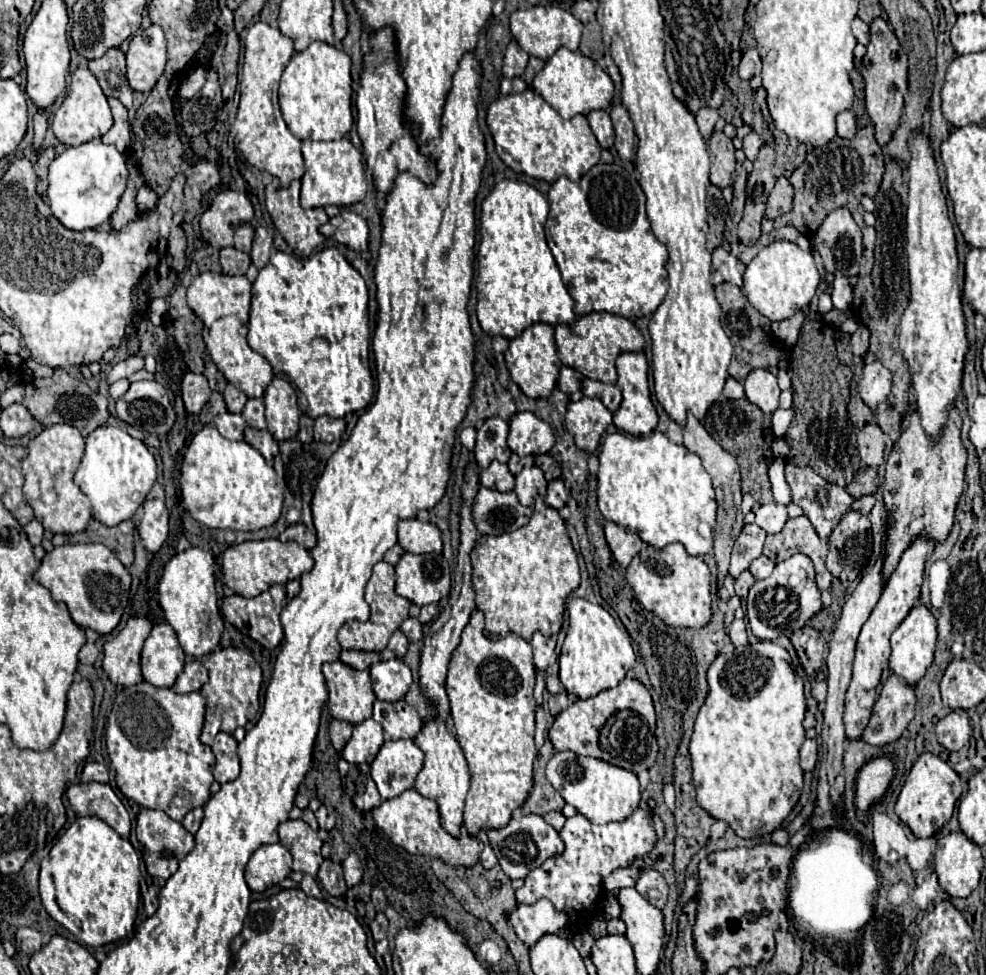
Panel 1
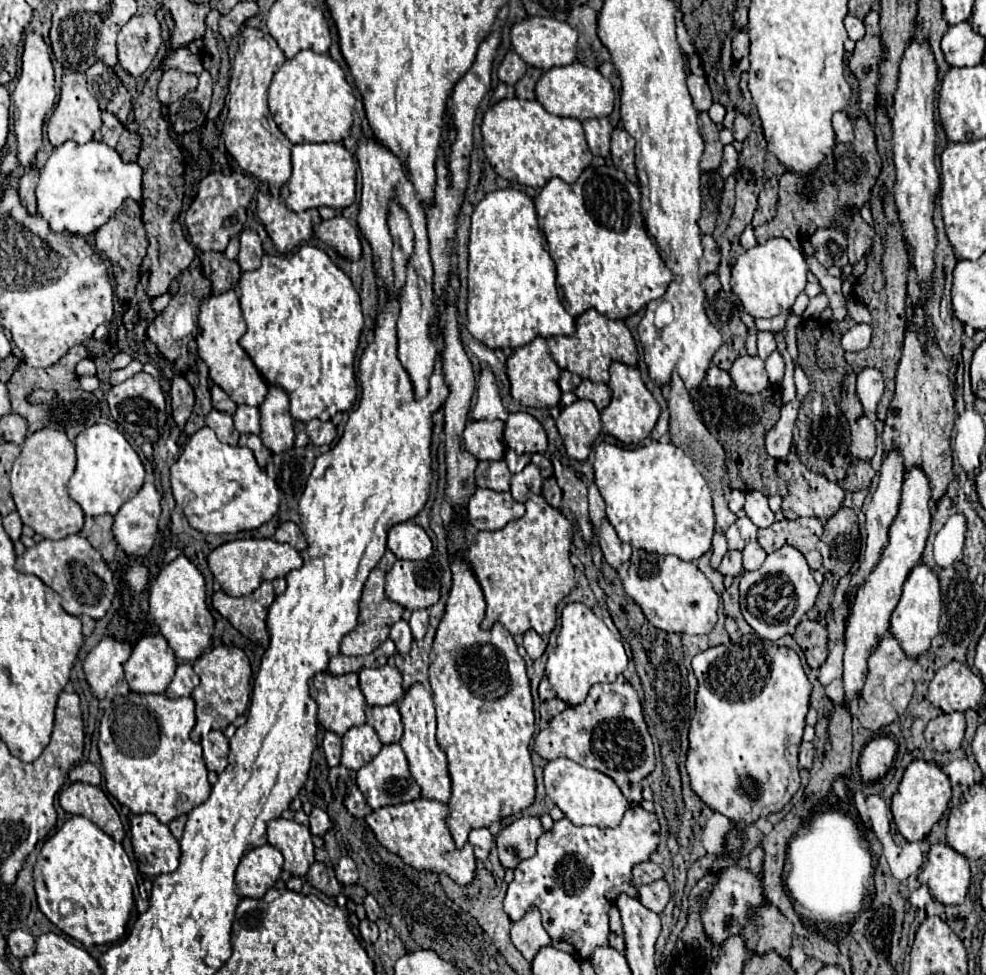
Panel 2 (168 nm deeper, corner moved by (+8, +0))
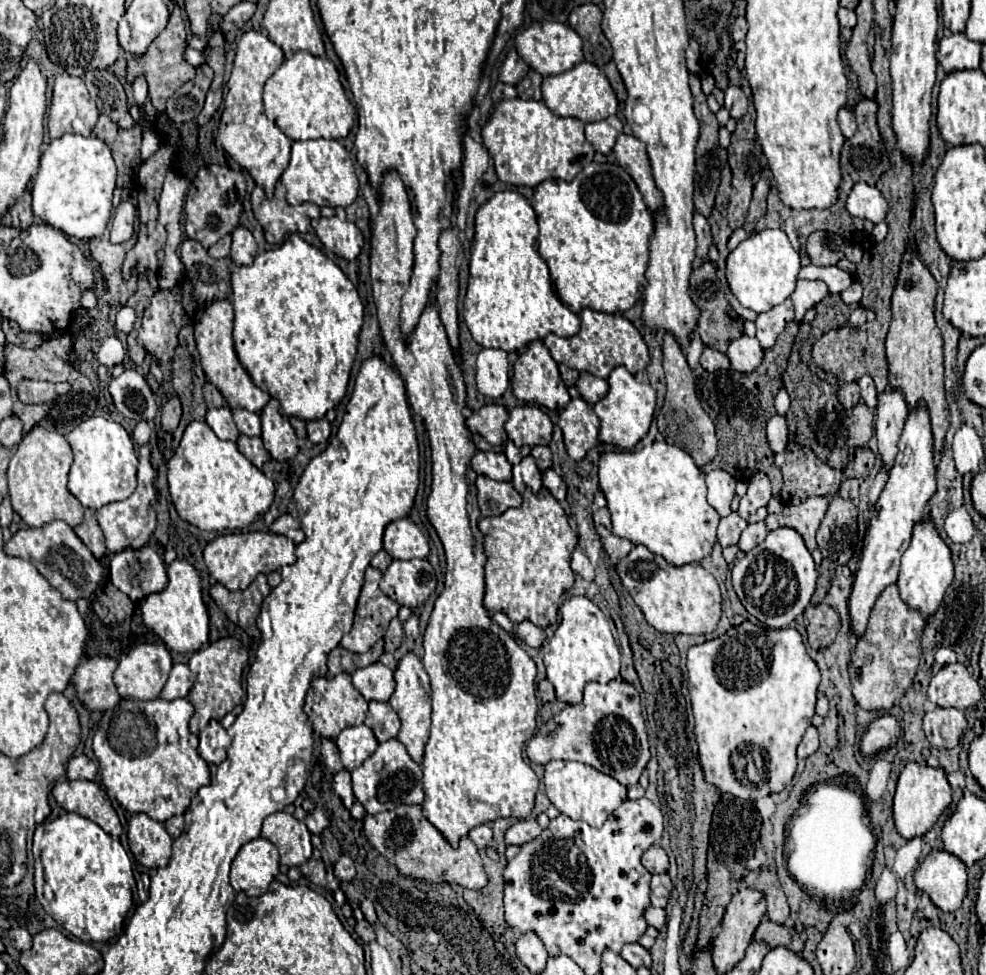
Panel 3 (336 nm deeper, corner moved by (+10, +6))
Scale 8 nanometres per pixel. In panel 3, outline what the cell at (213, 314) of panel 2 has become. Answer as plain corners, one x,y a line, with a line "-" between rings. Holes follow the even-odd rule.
218,300
218,302
210,304
204,310
202,318
196,320
194,336
196,336
196,346
200,352
202,368
206,372
208,382
220,390
220,394
224,396
224,400
228,402
228,406
232,410
244,408
250,412
260,412
268,404
270,394
260,390
258,386
254,386
248,372
238,362
236,352
234,352
234,340
232,340
232,320
234,320
234,310
232,310
232,304
228,300

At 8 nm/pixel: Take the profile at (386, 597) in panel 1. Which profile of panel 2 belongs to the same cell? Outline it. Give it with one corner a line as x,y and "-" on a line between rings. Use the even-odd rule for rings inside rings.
374,568
364,584
362,590
362,600
360,600
360,624
342,638
340,642
340,652
346,656
364,656
376,650
390,634
392,624
396,624
402,618
402,606
388,600
384,594
384,572
380,568

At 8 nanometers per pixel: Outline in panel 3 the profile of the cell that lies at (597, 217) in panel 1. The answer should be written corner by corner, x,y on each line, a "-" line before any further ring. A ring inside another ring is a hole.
588,164
572,182
564,182
564,180
546,180
542,182
536,192
534,192
534,198
532,198
532,208
536,212
536,218
538,218
540,246
538,246
538,252
540,256
546,260
548,264
548,270
550,270
550,278
554,282
554,288
560,296
560,300
572,310
572,312
582,312
584,308
592,308
592,310
598,310
598,312
610,312
610,314
616,314
616,312
626,312
630,310
640,298
642,298
642,292
646,288
646,278
644,278
644,272
648,268
648,246
650,246
650,222
654,224
654,218
648,214
648,208
642,200
642,194
638,192
632,176
620,168
618,164

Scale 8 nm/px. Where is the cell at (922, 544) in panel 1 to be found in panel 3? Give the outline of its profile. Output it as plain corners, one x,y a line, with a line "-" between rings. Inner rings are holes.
918,402
916,408
908,410
906,424
898,440
898,454
890,468
886,486
874,506
874,512
868,524
864,554
862,554
858,572
854,576
852,596
848,604
850,604
852,630
858,636
862,636
866,630
868,616
878,594
886,586
898,580
900,558
910,544
912,528
918,520
924,518
926,504
934,492
936,492
936,464
934,464
934,440
932,440
932,428
930,428
930,414
928,414
926,404

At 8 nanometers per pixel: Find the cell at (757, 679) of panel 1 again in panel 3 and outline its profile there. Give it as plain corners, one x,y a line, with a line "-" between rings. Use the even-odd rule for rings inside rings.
752,622
732,626
720,638
688,650
688,692
694,712
694,734
704,778
720,792
756,800
784,790
796,772
796,748
812,722
820,684
818,664
810,658
802,636
794,628
770,630

